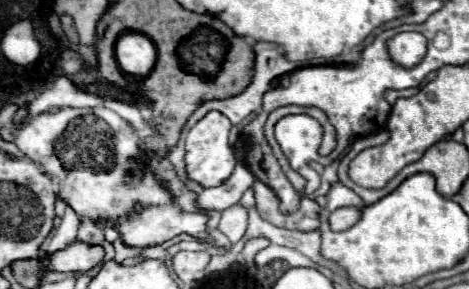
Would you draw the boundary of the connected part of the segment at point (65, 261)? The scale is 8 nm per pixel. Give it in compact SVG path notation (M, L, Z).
M69 244L65 250L49 256L49 268L61 272L85 272L99 264L103 258L103 246L87 246L87 244Z

